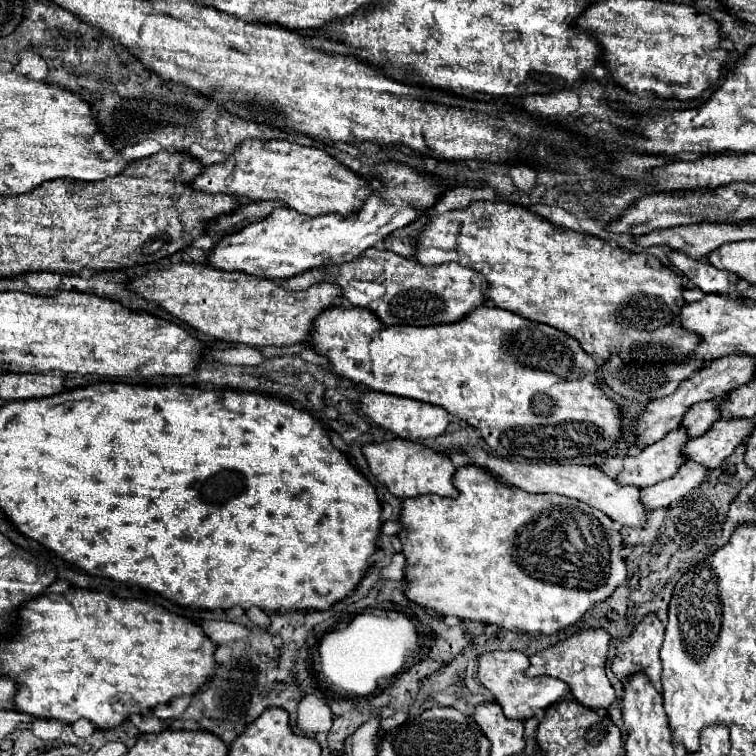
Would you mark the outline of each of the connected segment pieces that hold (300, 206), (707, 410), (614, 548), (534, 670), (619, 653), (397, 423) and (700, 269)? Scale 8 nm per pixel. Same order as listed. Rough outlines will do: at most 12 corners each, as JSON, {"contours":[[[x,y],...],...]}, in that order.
{"contours":[[[245,139],[189,187],[303,215],[373,191],[325,151]],[[719,401],[693,405],[681,427],[701,437],[719,419]],[[465,465],[405,499],[409,601],[553,635],[625,581],[605,513]],[[587,629],[529,657],[589,709],[607,709],[611,635]],[[649,613],[617,643],[611,661],[621,683],[637,671],[661,691],[663,625]],[[367,391],[361,411],[401,439],[445,431],[445,409]],[[685,253],[667,259],[703,293],[725,293],[739,277]]]}

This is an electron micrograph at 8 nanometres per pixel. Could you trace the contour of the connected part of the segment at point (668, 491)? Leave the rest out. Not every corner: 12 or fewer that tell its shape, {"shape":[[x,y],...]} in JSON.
{"shape":[[687,461],[675,477],[641,489],[649,511],[669,507],[705,479],[701,465]]}

